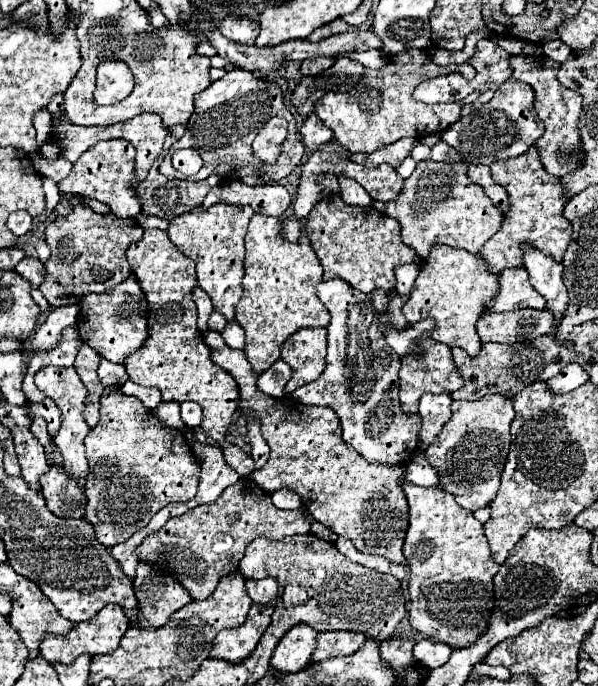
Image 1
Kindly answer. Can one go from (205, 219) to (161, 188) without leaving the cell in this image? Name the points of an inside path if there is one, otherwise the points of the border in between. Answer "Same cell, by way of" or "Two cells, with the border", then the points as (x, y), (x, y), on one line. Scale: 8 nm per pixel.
Two cells, with the border (169, 221), (174, 220), (175, 218), (178, 218), (179, 216), (186, 214), (187, 212), (192, 212), (193, 210), (196, 210), (198, 207), (201, 207)

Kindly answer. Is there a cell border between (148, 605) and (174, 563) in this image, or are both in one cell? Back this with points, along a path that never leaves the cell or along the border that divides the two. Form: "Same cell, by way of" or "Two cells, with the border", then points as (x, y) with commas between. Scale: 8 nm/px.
Two cells, with the border (139, 563), (144, 562), (150, 564), (153, 568), (163, 569), (164, 573), (173, 577), (187, 590), (192, 600)

